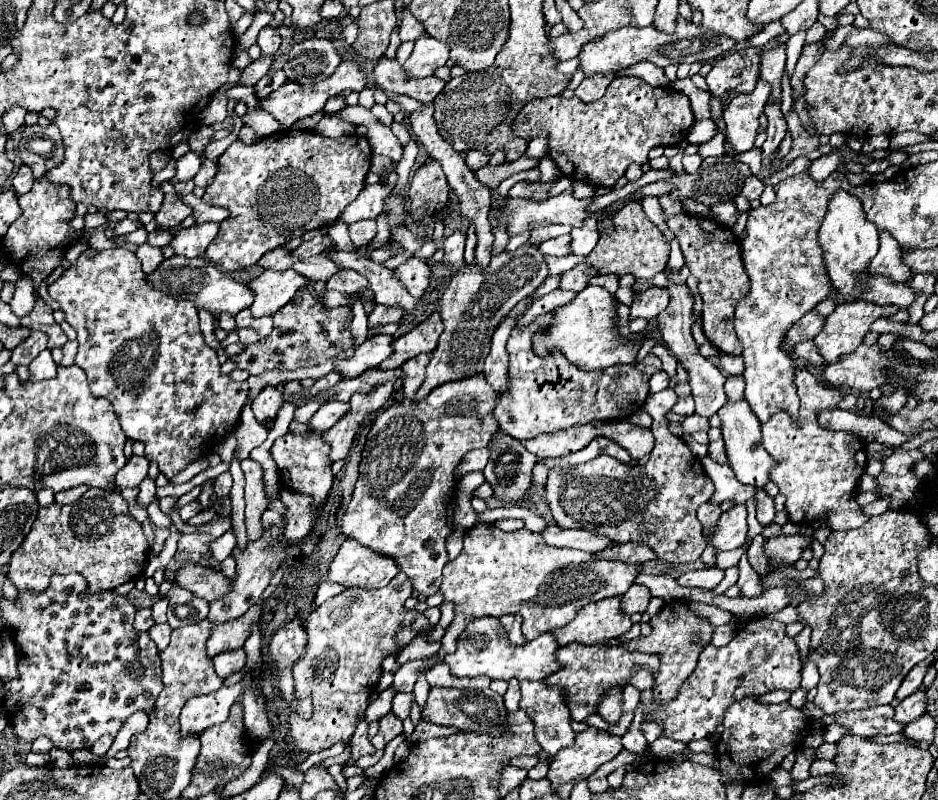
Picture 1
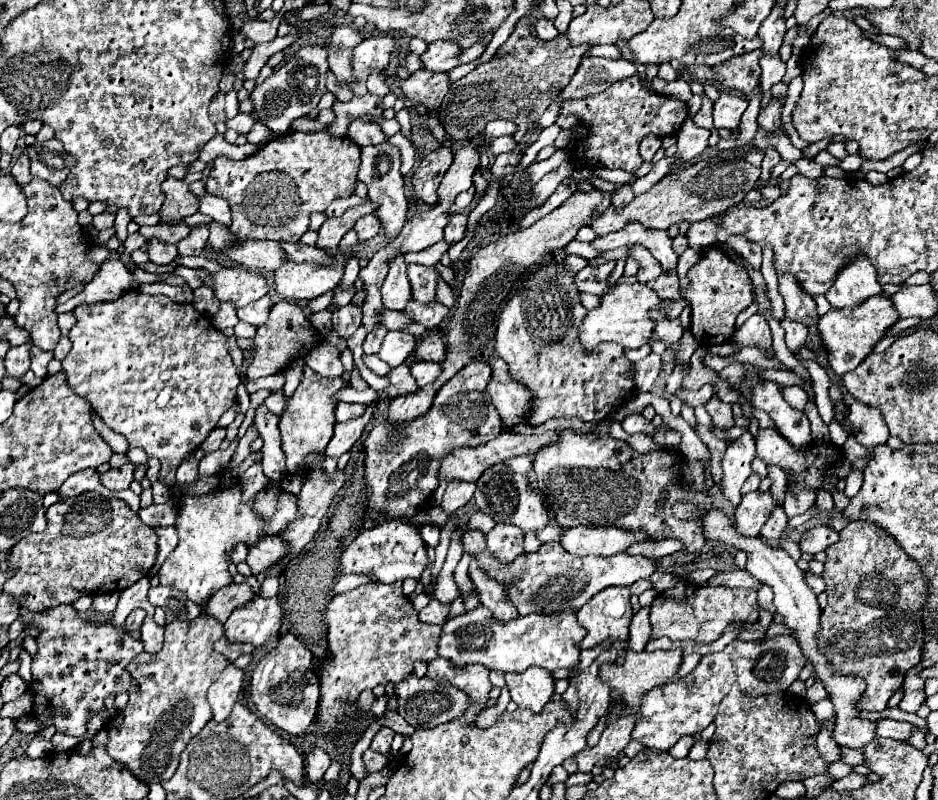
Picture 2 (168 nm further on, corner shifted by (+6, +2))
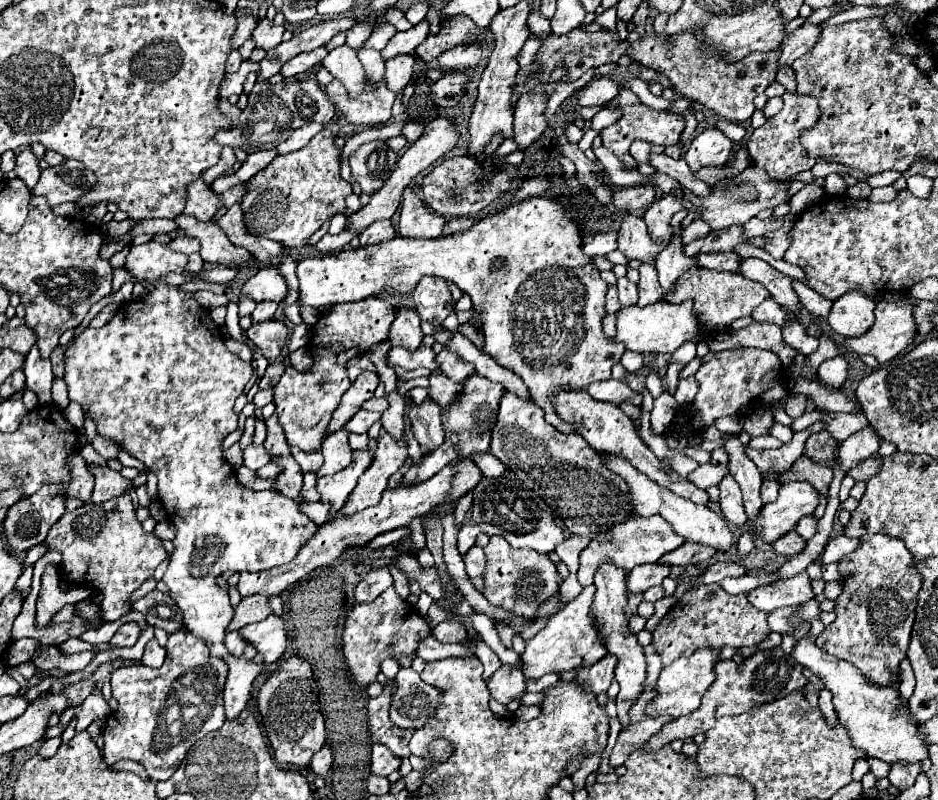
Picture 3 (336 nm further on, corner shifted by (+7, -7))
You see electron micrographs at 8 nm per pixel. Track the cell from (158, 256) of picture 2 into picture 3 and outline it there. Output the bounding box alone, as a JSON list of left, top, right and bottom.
[64,241,318,719]

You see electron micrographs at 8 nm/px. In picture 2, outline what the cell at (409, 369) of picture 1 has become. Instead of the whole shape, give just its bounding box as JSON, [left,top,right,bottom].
[411,362,441,388]

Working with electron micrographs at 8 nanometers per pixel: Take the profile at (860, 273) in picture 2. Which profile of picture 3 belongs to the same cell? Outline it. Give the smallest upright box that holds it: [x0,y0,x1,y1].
[828,291,874,337]

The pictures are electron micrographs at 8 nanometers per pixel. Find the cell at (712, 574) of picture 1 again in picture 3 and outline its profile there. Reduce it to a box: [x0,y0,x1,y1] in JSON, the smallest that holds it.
[748,573,814,613]

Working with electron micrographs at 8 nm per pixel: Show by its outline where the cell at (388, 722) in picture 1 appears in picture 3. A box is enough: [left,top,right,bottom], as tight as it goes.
[370,745,400,777]

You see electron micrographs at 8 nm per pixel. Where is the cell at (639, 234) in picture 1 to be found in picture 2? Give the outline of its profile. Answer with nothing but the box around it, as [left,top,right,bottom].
[629,244,661,282]

